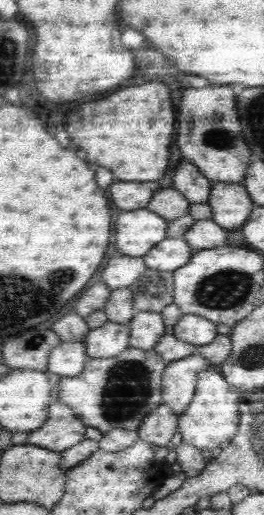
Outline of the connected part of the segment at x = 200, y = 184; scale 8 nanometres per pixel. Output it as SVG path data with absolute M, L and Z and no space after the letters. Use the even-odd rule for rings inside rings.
M181 162L173 176L173 188L178 190L191 203L207 203L213 184L191 162Z

